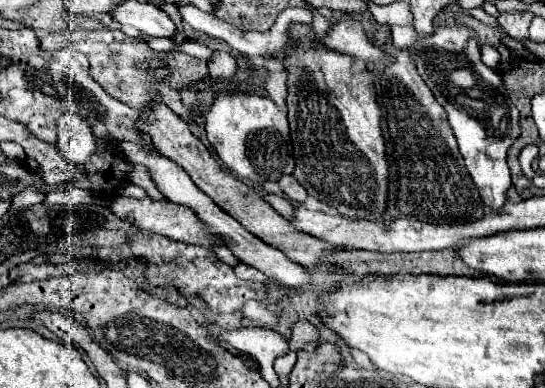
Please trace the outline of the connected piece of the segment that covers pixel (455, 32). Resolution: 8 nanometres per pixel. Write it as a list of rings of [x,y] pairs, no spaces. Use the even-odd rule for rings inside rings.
[[[393,26],[391,30],[393,34],[409,32],[407,46],[413,44],[417,48],[417,72],[431,88],[437,102],[445,108],[449,126],[453,128],[465,166],[481,194],[481,200],[493,210],[503,208],[507,202],[507,190],[511,188],[505,156],[511,144],[521,136],[521,124],[519,110],[505,94],[499,74],[481,62],[479,44],[469,36],[467,28],[435,28],[435,34],[427,38],[417,38],[413,26]]]

